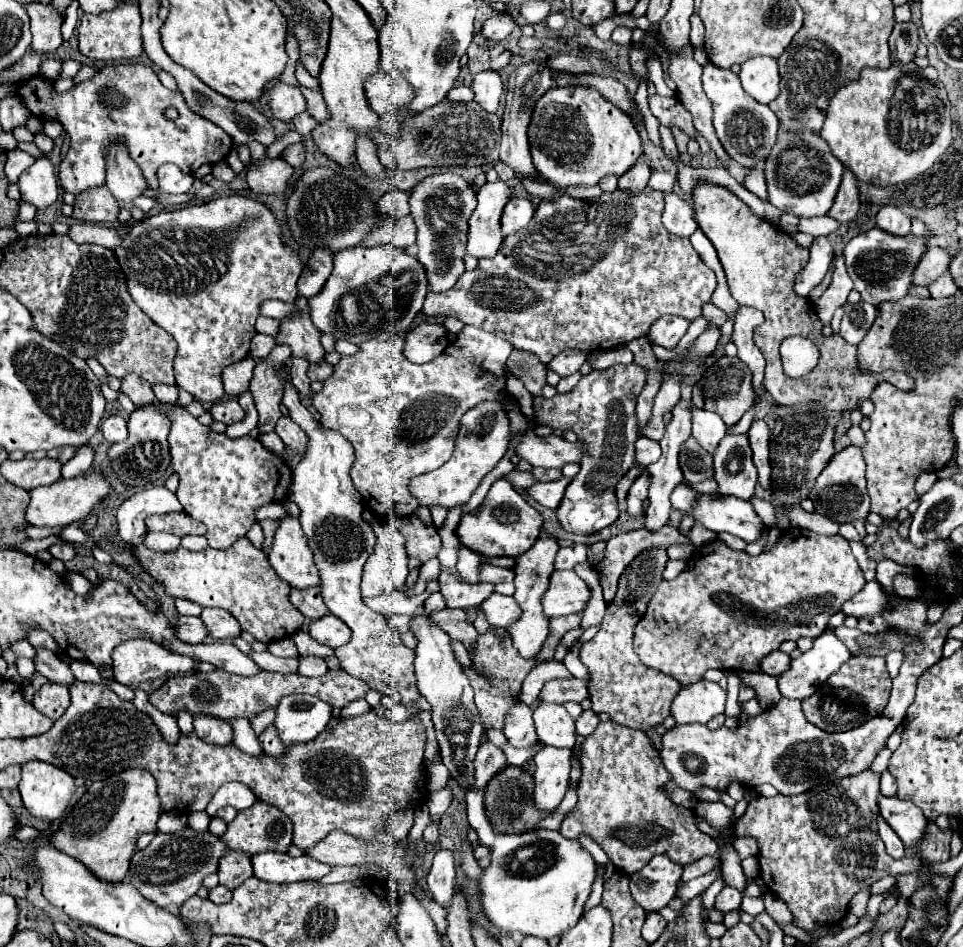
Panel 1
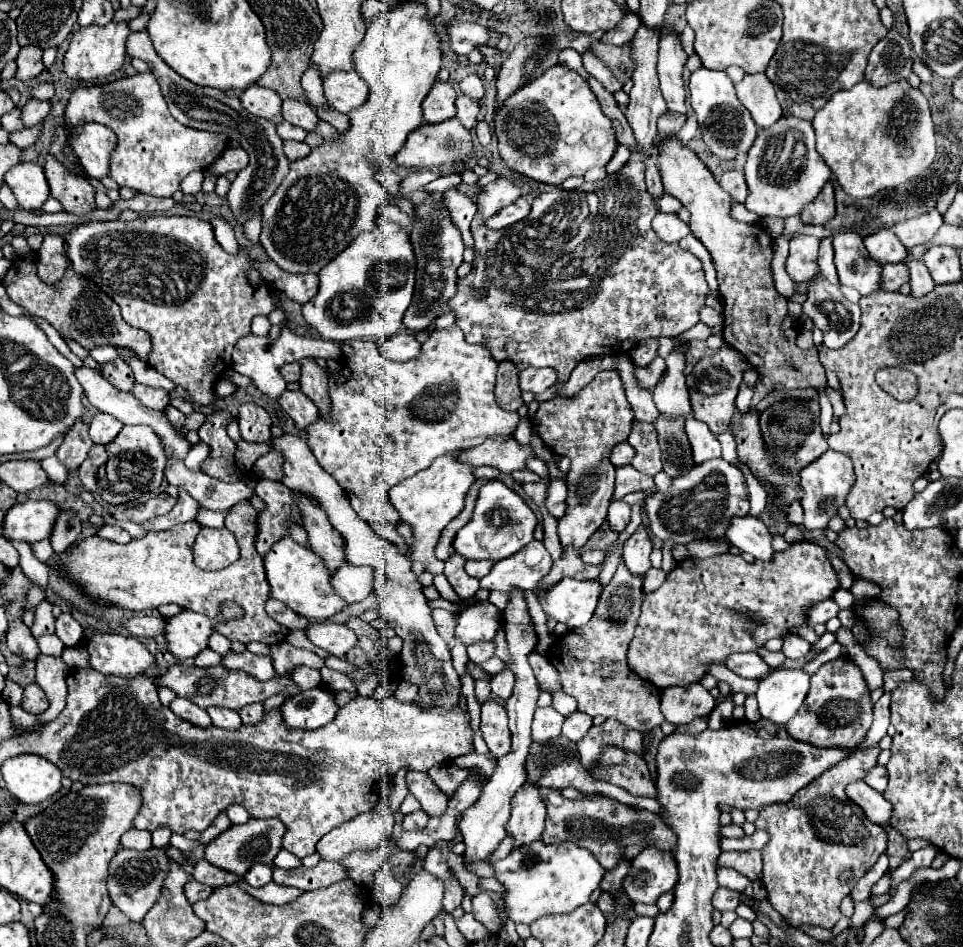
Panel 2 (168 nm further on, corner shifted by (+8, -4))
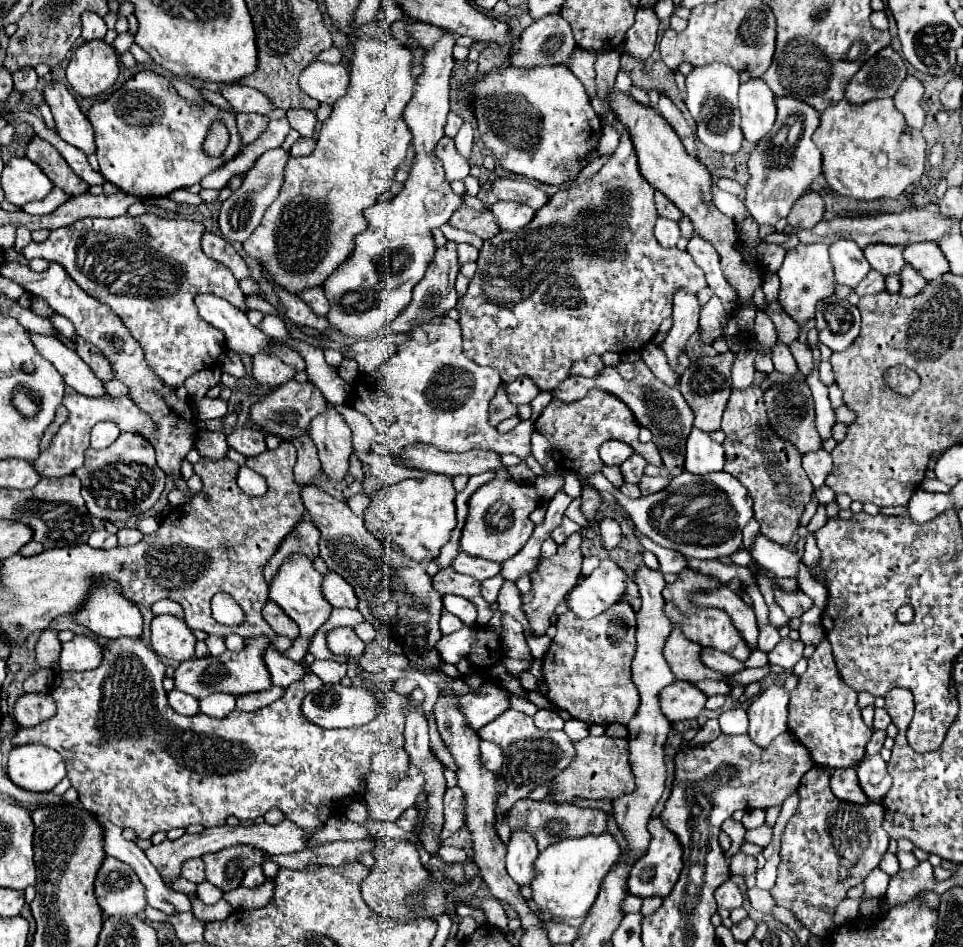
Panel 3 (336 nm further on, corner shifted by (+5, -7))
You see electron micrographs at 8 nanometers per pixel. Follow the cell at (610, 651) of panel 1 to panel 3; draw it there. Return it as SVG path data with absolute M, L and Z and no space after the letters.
M622 598L598 618L582 624L574 614L566 612L558 616L556 628L558 634L546 652L542 666L548 700L586 724L628 724L640 706L640 694L632 682L630 670L634 658L636 612L628 600Z

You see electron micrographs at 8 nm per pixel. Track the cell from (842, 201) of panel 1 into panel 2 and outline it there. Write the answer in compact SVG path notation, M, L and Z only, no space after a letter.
M825 183L823 191L815 197L815 203L807 203L801 211L801 221L805 225L825 225L835 215L835 197L833 197L833 185Z

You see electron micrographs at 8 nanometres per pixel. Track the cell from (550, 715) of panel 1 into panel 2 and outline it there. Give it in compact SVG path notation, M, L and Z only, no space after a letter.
M537 707L535 719L533 719L533 741L545 743L549 739L555 739L561 735L563 715L557 713L553 707Z

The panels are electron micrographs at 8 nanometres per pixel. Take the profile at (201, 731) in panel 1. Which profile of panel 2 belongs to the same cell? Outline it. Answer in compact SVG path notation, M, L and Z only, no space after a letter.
M175 697L175 699L171 701L169 709L171 709L175 715L179 715L181 719L185 719L185 721L189 721L189 723L195 723L195 725L199 725L199 727L211 727L211 725L213 725L213 723L211 723L211 717L207 715L207 711L201 709L201 707L197 707L195 703L191 703L191 701L185 699L185 697Z

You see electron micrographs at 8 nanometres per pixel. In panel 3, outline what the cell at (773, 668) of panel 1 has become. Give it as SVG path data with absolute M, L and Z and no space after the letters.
M710 648L702 650L702 662L706 662L706 666L710 666L712 670L720 670L724 674L736 674L746 668L746 664L742 660L736 660L730 654L710 650Z

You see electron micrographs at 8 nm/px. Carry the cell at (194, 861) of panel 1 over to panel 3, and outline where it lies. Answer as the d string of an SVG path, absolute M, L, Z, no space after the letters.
M108 856L96 878L96 898L106 916L140 916L146 906L146 890L136 872Z

